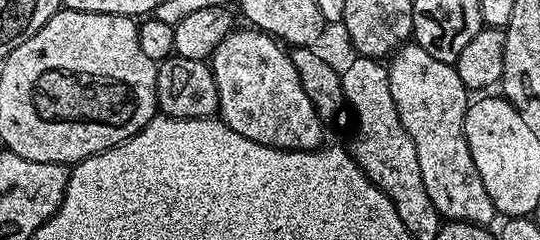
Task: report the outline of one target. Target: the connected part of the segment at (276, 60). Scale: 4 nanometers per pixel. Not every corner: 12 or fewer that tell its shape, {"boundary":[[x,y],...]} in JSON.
{"boundary":[[232,30],[209,60],[218,118],[282,151],[325,124],[284,44]]}

